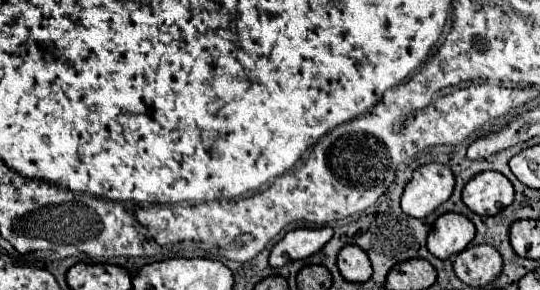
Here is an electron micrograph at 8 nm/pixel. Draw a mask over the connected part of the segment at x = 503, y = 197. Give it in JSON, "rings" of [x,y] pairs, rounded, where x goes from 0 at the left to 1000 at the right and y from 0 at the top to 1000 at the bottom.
{"rings":[[[891,593],[857,648],[857,697],[887,745],[913,745],[950,697],[950,634],[928,593]]]}

